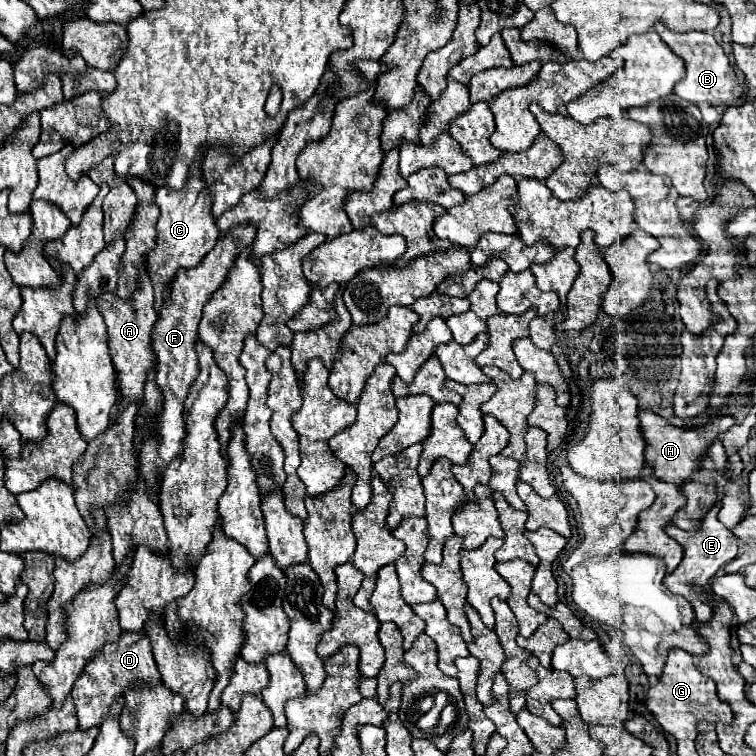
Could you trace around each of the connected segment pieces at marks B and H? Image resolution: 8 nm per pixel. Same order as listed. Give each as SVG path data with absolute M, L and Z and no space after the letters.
M655 23L653 29L661 35L661 39L671 47L675 55L685 61L685 77L673 87L673 93L689 103L709 103L709 105L735 105L743 95L743 85L739 85L733 67L729 65L727 55L723 53L721 45L715 41L711 33L689 31L689 33L675 33L667 29L663 23Z
M639 409L639 421L641 421L641 435L647 443L645 447L647 463L653 465L653 471L655 475L659 475L659 479L667 479L669 483L677 483L677 485L687 481L689 475L697 471L703 451L713 443L713 439L717 439L721 431L727 431L735 423L731 415L719 415L719 417L713 417L707 425L675 427L665 417L653 413L651 409Z

